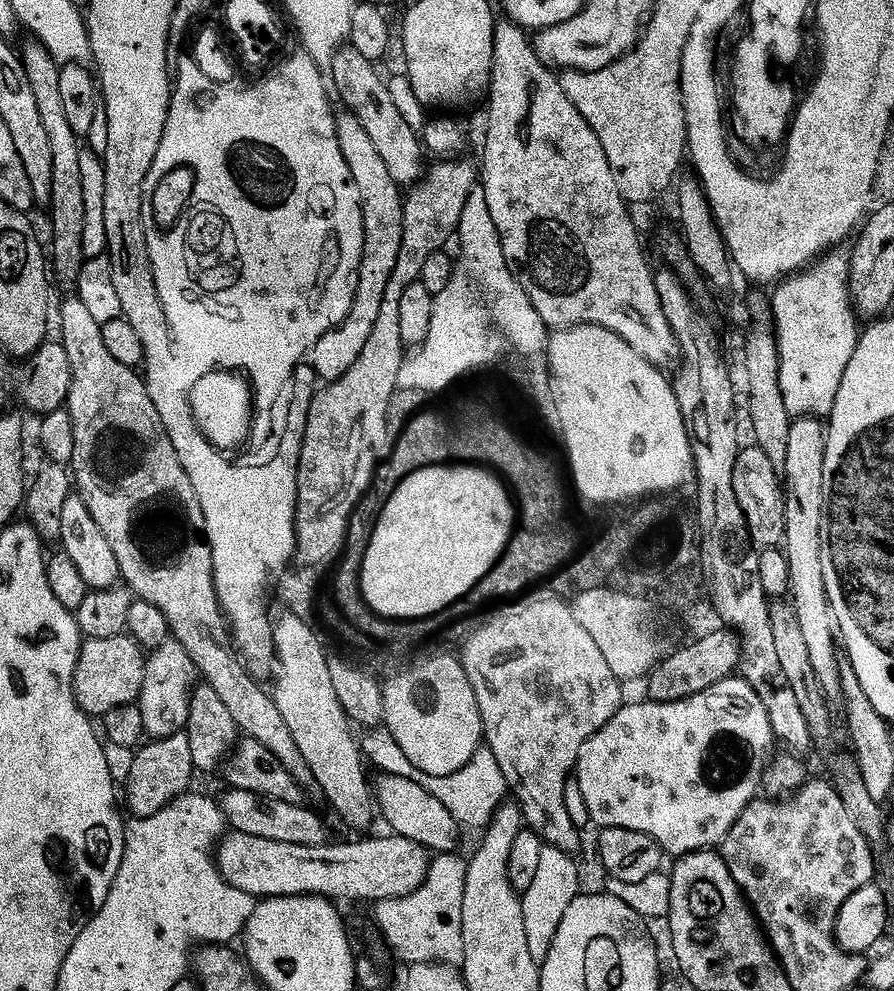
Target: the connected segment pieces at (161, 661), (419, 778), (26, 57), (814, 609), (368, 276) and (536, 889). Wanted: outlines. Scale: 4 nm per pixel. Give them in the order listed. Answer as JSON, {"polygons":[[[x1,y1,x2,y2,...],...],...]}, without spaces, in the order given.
{"polygons":[[[169,638,147,653,144,662,144,677,142,678,142,686,140,687,138,697,138,707,142,714,142,726,144,727,145,737,152,740,161,740,183,729,188,717,188,693,190,686,195,685,197,680,198,673,194,662,190,658,188,651,178,641]],[[372,726,365,732,368,733,364,737,360,736,358,740,363,759,369,765,372,763,374,767,381,768,379,771,385,776,410,778,410,782,418,782,418,786,422,786,422,790,434,794,434,798,438,798,438,802,442,802,442,806,446,806,446,810,450,810,457,825,464,827,465,824,468,828,483,829,498,810,498,806,505,803,506,797,509,795,510,789,506,778,502,774,501,768,498,767,498,761,494,758,494,754,490,754,490,750,486,746,476,748,470,762,466,762,466,766,462,766,450,774,435,776,415,768,410,762,410,758,406,758,406,754,402,754,398,742,394,742,394,738,389,734,387,728]],[[32,38,29,41,24,49,19,49,18,55,24,63,26,78,30,78,30,86,34,89,34,99,38,105,38,114,42,117,42,126,46,126,46,134,50,137,50,268,55,279,57,276,62,283,72,286,75,285,78,270,86,259,82,248,85,199,82,194,81,169,78,167,82,144,74,130,70,130,70,125,66,123,66,113,62,110,62,97,58,91,60,64,39,40]],[[797,416,789,423,786,434,786,458,782,469,784,489,784,542,782,551,788,563,788,591,792,611,798,614,798,627,810,653,810,666,814,666,816,681,825,697,840,696,839,666,836,658,838,644,834,639,832,607,828,605,826,582,822,582,822,458,826,428,817,417]],[[347,110,341,113,336,116,338,150,342,150,342,158,346,158,346,166,350,166,350,178,354,178,354,186,358,186,364,241,360,264,356,267,358,282,350,310,344,320,333,324,326,334,317,338,310,349,312,369,324,382,337,380,339,376,346,374,346,370,350,370,350,366,354,366,354,358,358,358,370,329,378,319,382,294,386,294,386,281,390,279,390,270,394,270,394,262,398,262,398,250,402,246,404,196,401,185,390,178,386,162,382,162,378,149,370,142,366,130,362,130,358,118,354,118,354,114]],[[544,846,539,855,535,877,521,895,520,905,522,906,522,923,526,930,526,947,530,950,530,958,534,958,534,962,538,965,544,963,546,954,550,954,550,942,554,942,554,933,558,931,558,922,562,922,562,914,566,914,566,906,570,906,570,902,574,902,574,898,579,893,576,867,577,861,569,853]]]}

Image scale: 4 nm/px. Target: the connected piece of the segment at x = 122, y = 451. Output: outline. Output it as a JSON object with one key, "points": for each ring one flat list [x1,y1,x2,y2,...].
{"points":[[74,294,60,304,60,336,58,343,66,350,70,362,70,390,66,407,74,432,74,450,70,461,70,476,74,481,75,495,86,502,90,518,98,522,98,530,104,524,128,524,128,544,136,548,136,556,148,564,148,568,172,568,192,544,208,544,204,536,204,524,192,524,188,516,188,504,180,496,180,484,184,484,186,470,174,454,174,446,166,434,166,426,150,402,141,373,136,368,122,366,102,343,101,324,86,311,86,306]]}

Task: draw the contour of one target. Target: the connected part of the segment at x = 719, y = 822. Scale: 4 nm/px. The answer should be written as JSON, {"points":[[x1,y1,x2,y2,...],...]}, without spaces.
{"points":[[731,674,722,678,708,688,704,688,700,693,690,694,684,700,654,701,647,698,638,702,637,705,621,703,620,709,604,723,603,731,605,733,620,732,620,736,597,734,587,741,582,750,578,750,574,777,578,782,578,790,582,790,582,798,586,798,586,806,590,810,596,811,597,808,598,811,604,812,606,818,604,820,610,822,614,827,628,827,630,830,642,831,642,833,649,835,662,852,672,858,681,857,688,852,700,849,711,849,713,846,719,845,730,830,730,826,734,826,734,822,742,814,742,810,751,800,757,799,762,788,763,770,770,759,770,753,773,751,772,742,775,743,776,740,772,730,772,722,766,712,766,706,762,704,762,698,758,698,754,688,739,674]]}

